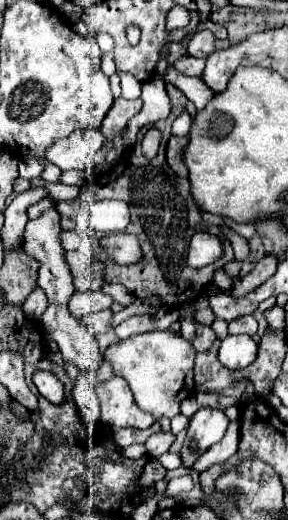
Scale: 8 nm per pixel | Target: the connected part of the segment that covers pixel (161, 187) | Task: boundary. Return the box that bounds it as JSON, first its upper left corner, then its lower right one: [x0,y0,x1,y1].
[84,85,235,309]

